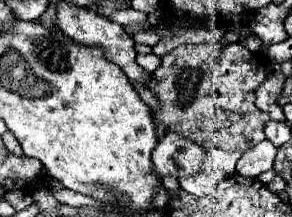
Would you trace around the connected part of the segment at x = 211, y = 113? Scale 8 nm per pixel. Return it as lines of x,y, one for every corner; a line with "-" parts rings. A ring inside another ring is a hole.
184,44
162,56
162,66
152,74
156,80
154,96
160,102
160,110
154,112
154,122
164,124
166,130
184,136
186,140
194,140
206,148
222,148
222,150
248,150
262,142
264,124
270,120
268,114
254,106
256,94
254,90
266,80
266,62
244,48
242,44

